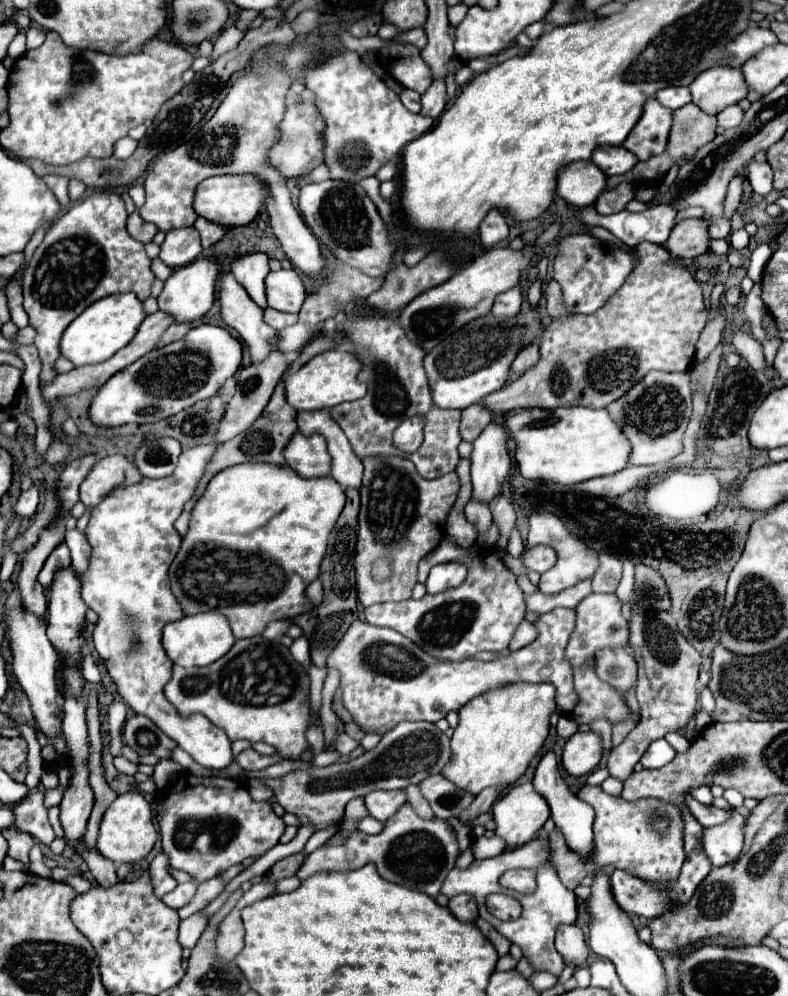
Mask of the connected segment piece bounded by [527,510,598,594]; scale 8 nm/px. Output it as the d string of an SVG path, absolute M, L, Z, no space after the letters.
M534 510L530 514L530 534L527 537L527 548L534 547L534 544L546 544L546 546L552 546L556 552L558 552L558 560L554 564L554 568L550 568L548 572L542 574L540 578L540 592L544 594L556 594L564 588L570 588L586 578L592 578L594 576L594 570L598 570L598 552L594 552L592 548L586 548L584 542L580 542L578 538L574 538L564 522L550 514L550 512L544 512L544 510Z

